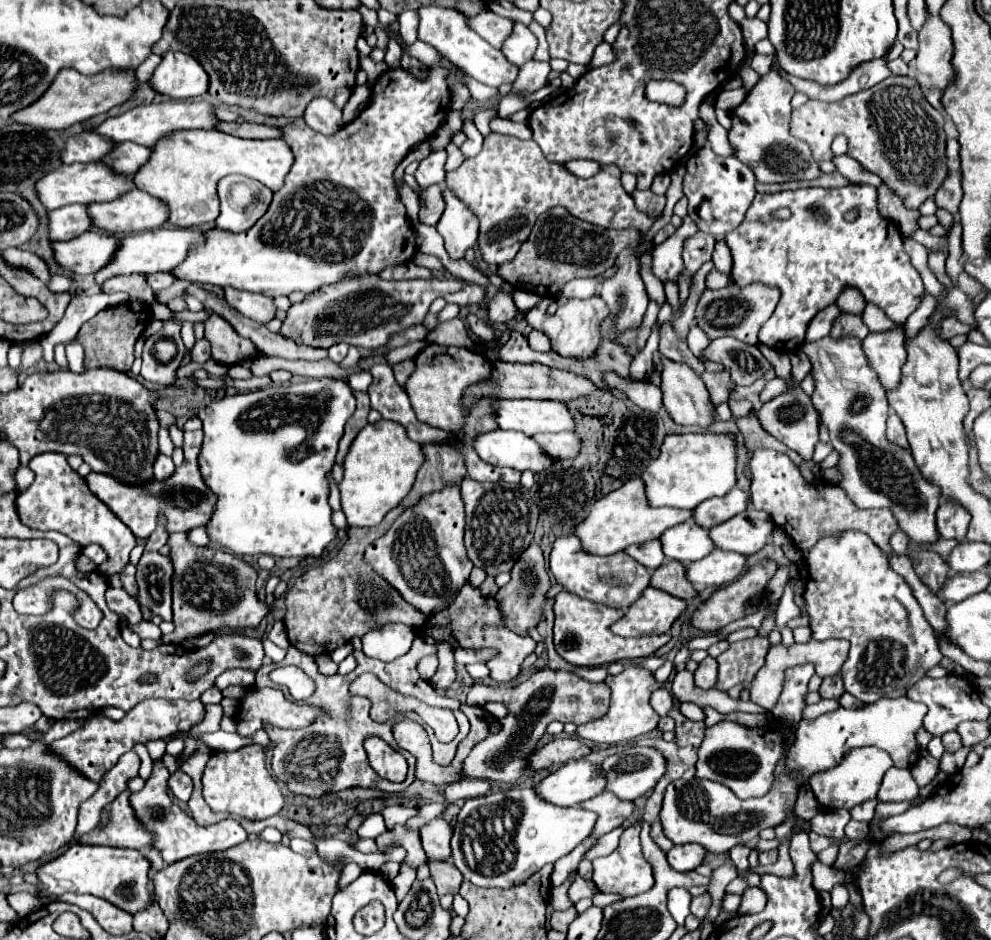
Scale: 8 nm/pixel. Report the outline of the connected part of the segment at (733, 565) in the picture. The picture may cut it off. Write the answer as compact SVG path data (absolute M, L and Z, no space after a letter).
M715 549L705 559L699 559L687 567L687 577L691 583L705 587L721 587L733 583L745 569L745 555Z

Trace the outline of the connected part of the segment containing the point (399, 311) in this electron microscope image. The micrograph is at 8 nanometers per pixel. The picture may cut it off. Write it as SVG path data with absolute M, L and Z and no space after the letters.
M365 275L321 287L319 291L309 293L301 303L293 303L279 329L279 335L287 339L291 337L299 345L321 349L329 349L331 345L341 341L347 345L381 347L389 341L393 333L415 327L415 323L423 323L429 305L437 297L443 297L447 303L473 305L485 297L485 291L479 285L447 277L383 281L379 275Z

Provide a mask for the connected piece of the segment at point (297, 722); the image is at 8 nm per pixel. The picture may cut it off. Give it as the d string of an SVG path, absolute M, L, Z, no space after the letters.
M253 689L247 691L247 697L241 701L239 711L235 715L237 733L253 735L257 729L263 729L263 723L271 723L283 729L299 729L313 723L319 711L315 707L297 705L295 701L287 701L281 689Z

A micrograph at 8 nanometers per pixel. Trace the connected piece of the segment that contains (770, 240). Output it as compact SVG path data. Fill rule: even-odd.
M851 183L843 189L809 187L809 189L783 191L773 195L757 193L745 215L745 221L735 231L731 231L725 237L725 241L733 253L731 279L735 285L743 287L749 283L763 283L769 287L777 287L781 291L781 301L775 313L759 331L759 343L779 351L801 347L809 321L823 307L833 305L845 287L859 289L867 303L879 307L891 321L899 325L903 325L905 319L919 307L925 293L921 277L917 269L911 265L911 259L903 249L903 239L899 229L893 225L891 219L885 219L879 213L877 187L871 187L871 185ZM781 207L789 207L789 211L793 213L787 221L777 221L771 217L771 211ZM853 207L859 209L859 217L853 223L847 223L843 215Z

